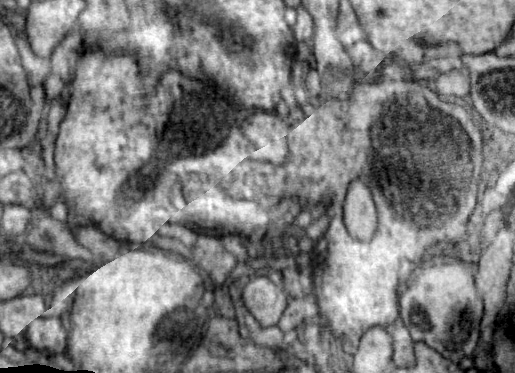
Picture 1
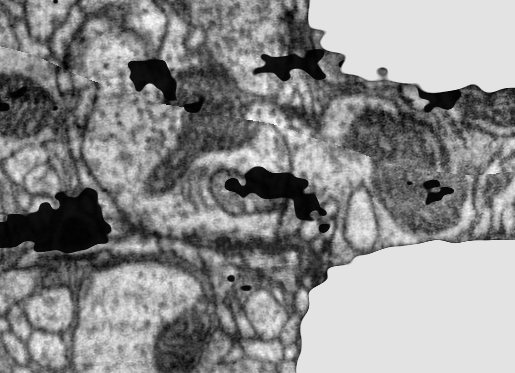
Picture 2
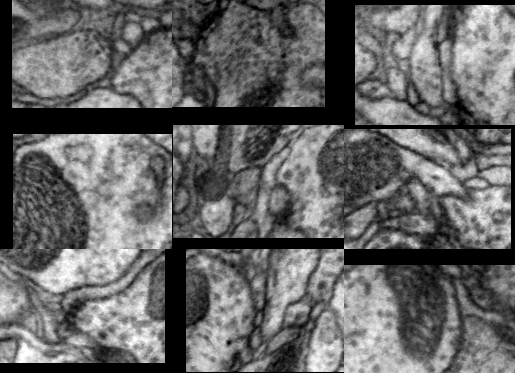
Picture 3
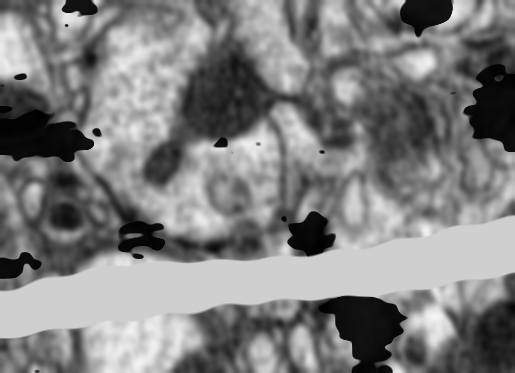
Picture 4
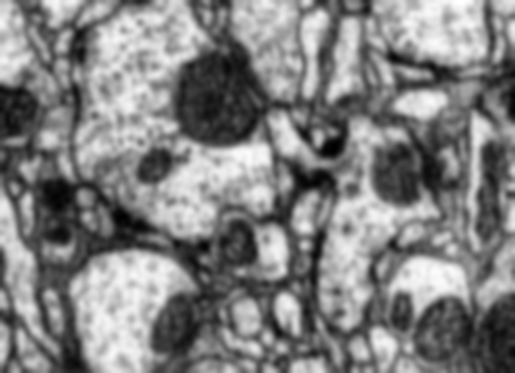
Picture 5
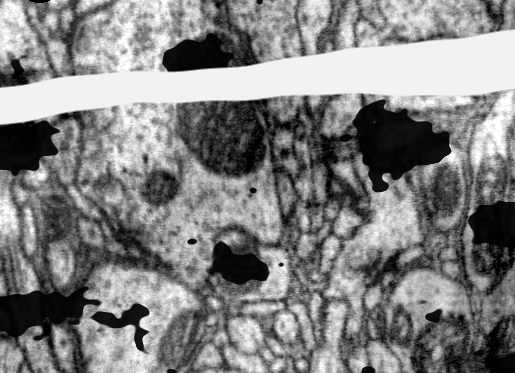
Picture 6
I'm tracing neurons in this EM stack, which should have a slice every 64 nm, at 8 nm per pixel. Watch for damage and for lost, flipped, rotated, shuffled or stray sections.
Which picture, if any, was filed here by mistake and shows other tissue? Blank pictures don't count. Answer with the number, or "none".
3

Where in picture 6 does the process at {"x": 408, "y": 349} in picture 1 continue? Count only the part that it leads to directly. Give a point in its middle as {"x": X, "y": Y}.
{"x": 385, "y": 367}

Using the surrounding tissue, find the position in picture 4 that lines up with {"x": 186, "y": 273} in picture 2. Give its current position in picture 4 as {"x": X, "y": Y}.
{"x": 186, "y": 319}

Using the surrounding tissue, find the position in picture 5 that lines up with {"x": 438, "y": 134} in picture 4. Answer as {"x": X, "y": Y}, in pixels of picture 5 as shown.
{"x": 452, "y": 176}

